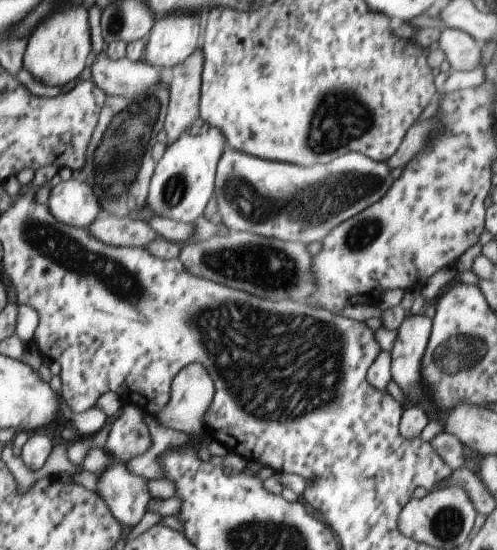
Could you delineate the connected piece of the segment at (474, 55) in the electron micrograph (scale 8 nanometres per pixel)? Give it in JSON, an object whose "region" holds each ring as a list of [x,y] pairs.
{"region":[[[444,28],[434,43],[444,54],[451,71],[470,71],[480,64],[480,49],[470,34],[454,28]]]}

